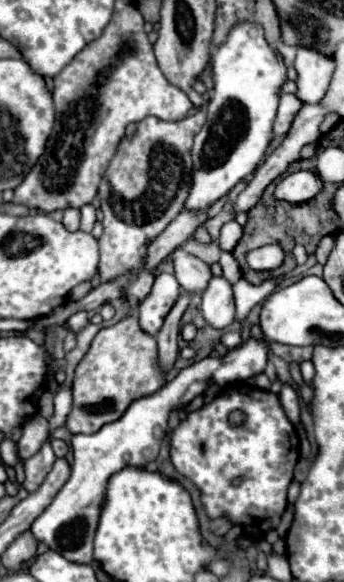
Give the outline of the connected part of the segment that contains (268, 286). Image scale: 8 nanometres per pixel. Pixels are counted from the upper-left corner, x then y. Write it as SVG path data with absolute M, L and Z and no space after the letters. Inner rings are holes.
M241 278L241 280L233 286L233 294L245 298L245 308L239 306L239 316L237 316L237 320L243 322L245 316L249 314L249 310L251 310L255 304L259 304L261 300L265 300L265 298L273 292L273 288L275 288L275 282L273 282L273 280L265 280L263 284L255 286L255 284L247 282L245 278ZM241 310L245 310L245 314L243 314Z

